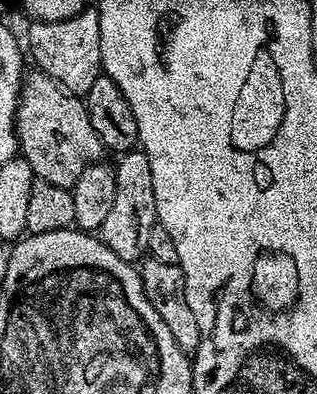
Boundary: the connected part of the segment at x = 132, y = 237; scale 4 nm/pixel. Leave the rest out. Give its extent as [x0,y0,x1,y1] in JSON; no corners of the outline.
[98,148,158,263]

